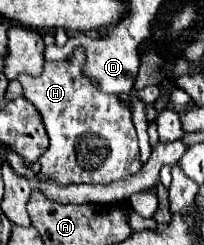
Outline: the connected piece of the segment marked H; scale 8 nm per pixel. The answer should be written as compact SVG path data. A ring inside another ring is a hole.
M78 49L74 59L66 63L46 63L40 77L18 77L24 87L24 97L34 103L46 125L50 145L40 157L40 171L50 175L56 185L106 185L126 179L142 169L132 113L116 99L116 95L94 91L94 85L82 75L82 63L84 51Z

